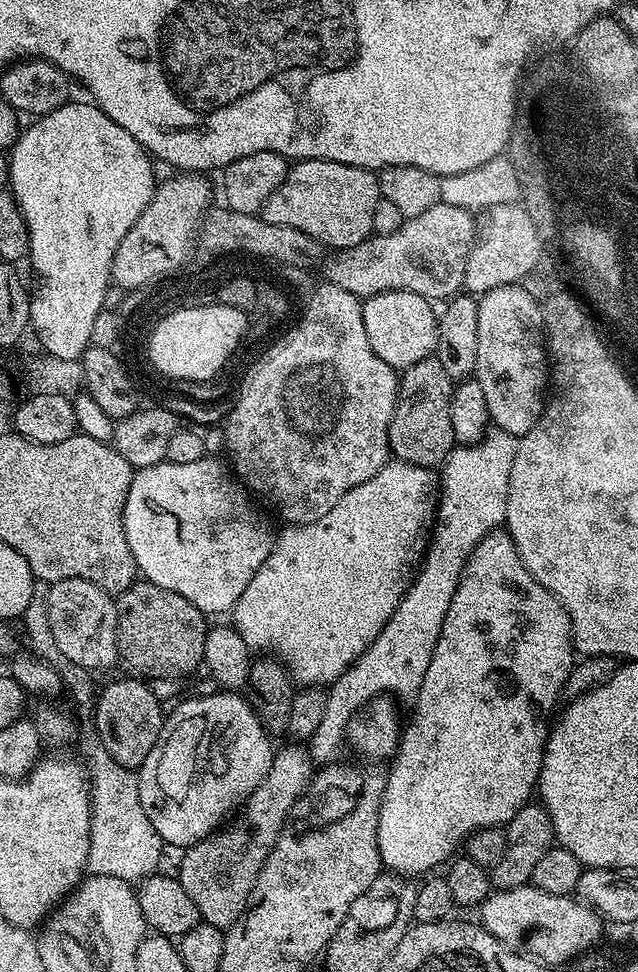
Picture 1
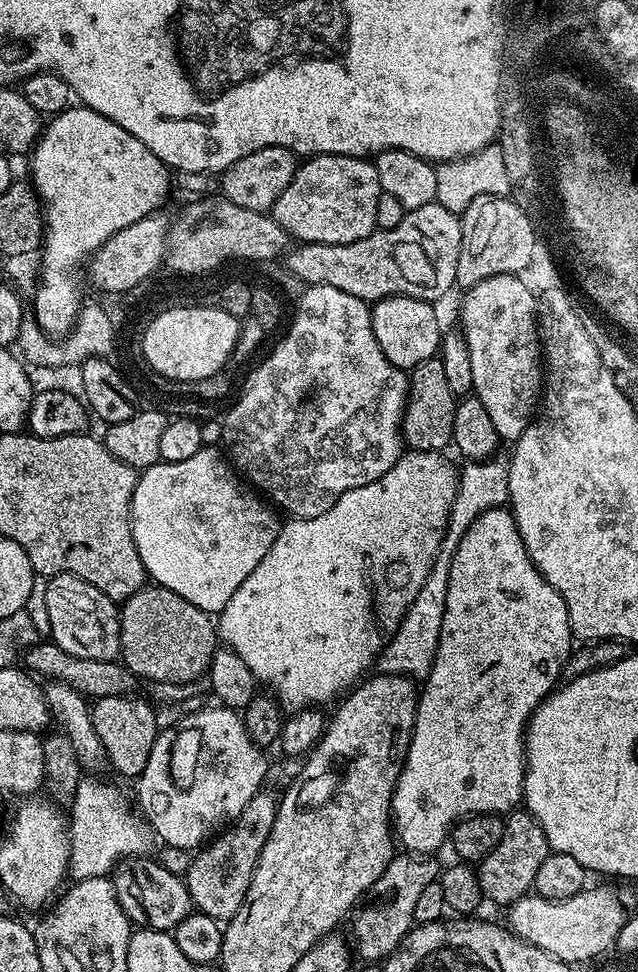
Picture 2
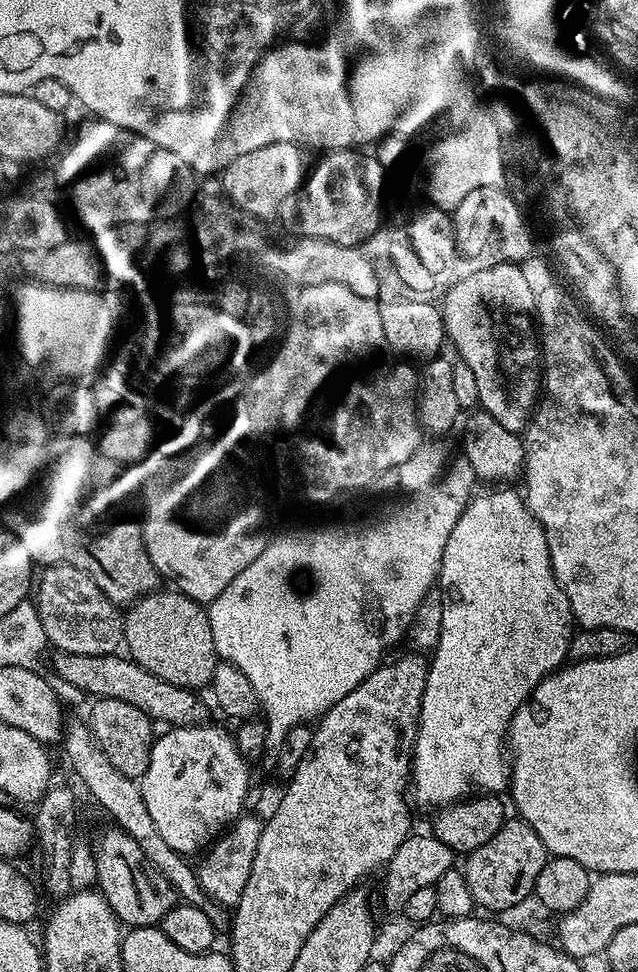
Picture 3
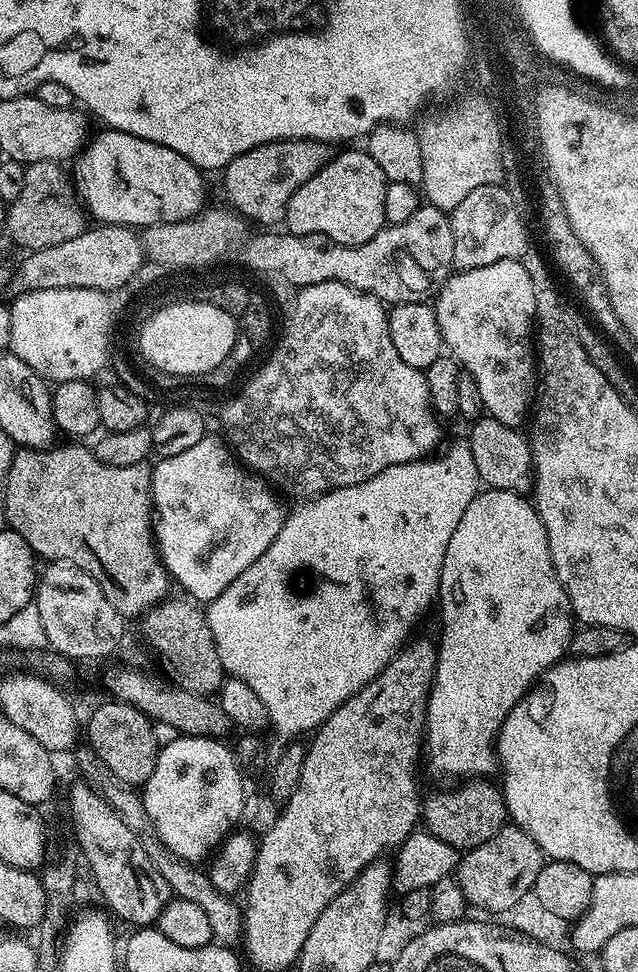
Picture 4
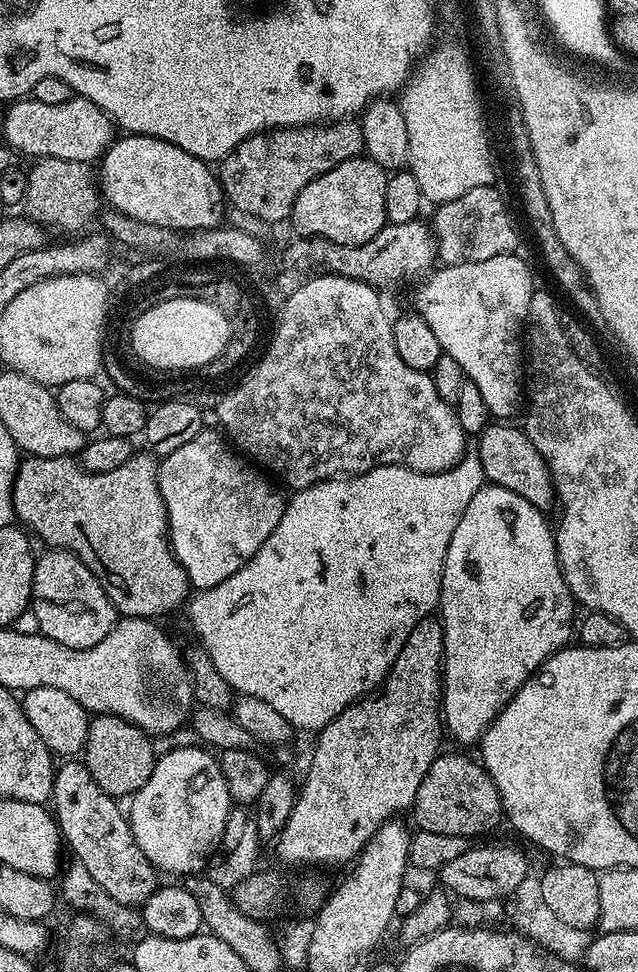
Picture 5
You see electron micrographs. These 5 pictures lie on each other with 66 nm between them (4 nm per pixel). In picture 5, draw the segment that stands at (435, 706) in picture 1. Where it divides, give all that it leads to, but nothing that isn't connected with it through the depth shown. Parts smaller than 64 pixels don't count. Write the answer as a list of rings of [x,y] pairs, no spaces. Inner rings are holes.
[[[485,483],[484,487],[470,498],[470,506],[466,506],[466,514],[458,521],[454,530],[454,538],[450,538],[450,550],[446,550],[446,562],[442,570],[442,590],[438,605],[438,619],[444,625],[444,666],[442,679],[444,691],[442,693],[442,724],[448,732],[460,744],[475,745],[484,732],[492,725],[494,718],[502,711],[518,694],[518,690],[530,677],[541,668],[556,652],[573,639],[574,624],[572,628],[572,615],[578,611],[572,598],[572,592],[566,586],[564,576],[560,572],[560,563],[556,553],[556,538],[553,525],[543,511],[535,508],[526,498],[514,494],[514,490],[506,490],[497,484]]]

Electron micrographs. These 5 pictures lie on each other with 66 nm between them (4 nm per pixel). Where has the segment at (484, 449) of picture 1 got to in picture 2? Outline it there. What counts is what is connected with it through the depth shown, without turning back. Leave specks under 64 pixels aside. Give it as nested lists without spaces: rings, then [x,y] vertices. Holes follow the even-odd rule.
[[[502,458],[473,460],[459,469],[456,482],[456,497],[452,514],[448,522],[448,531],[440,544],[440,554],[433,564],[422,590],[406,610],[400,620],[398,630],[388,640],[388,645],[380,651],[378,668],[381,673],[390,676],[407,676],[423,678],[432,669],[436,657],[436,647],[442,634],[442,614],[446,606],[446,590],[448,589],[448,566],[460,539],[470,530],[470,526],[491,508],[499,508],[508,504],[508,460]]]

